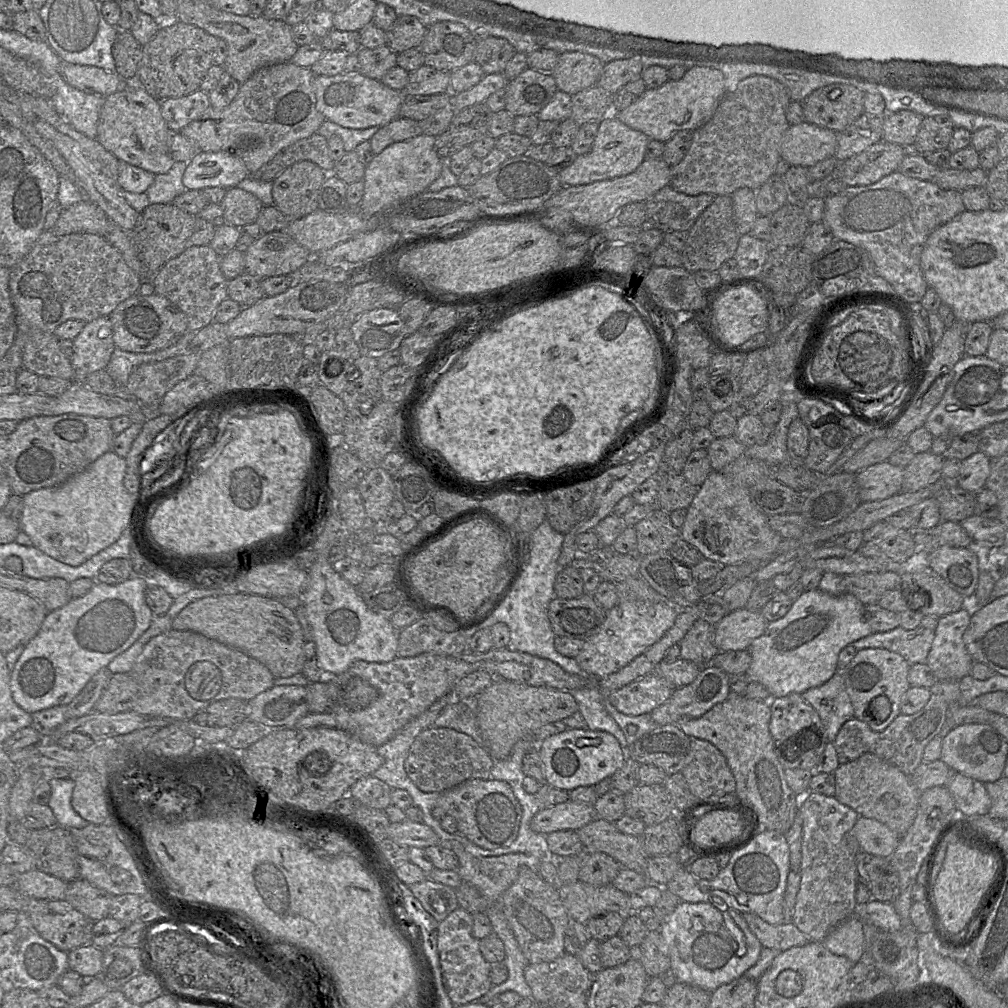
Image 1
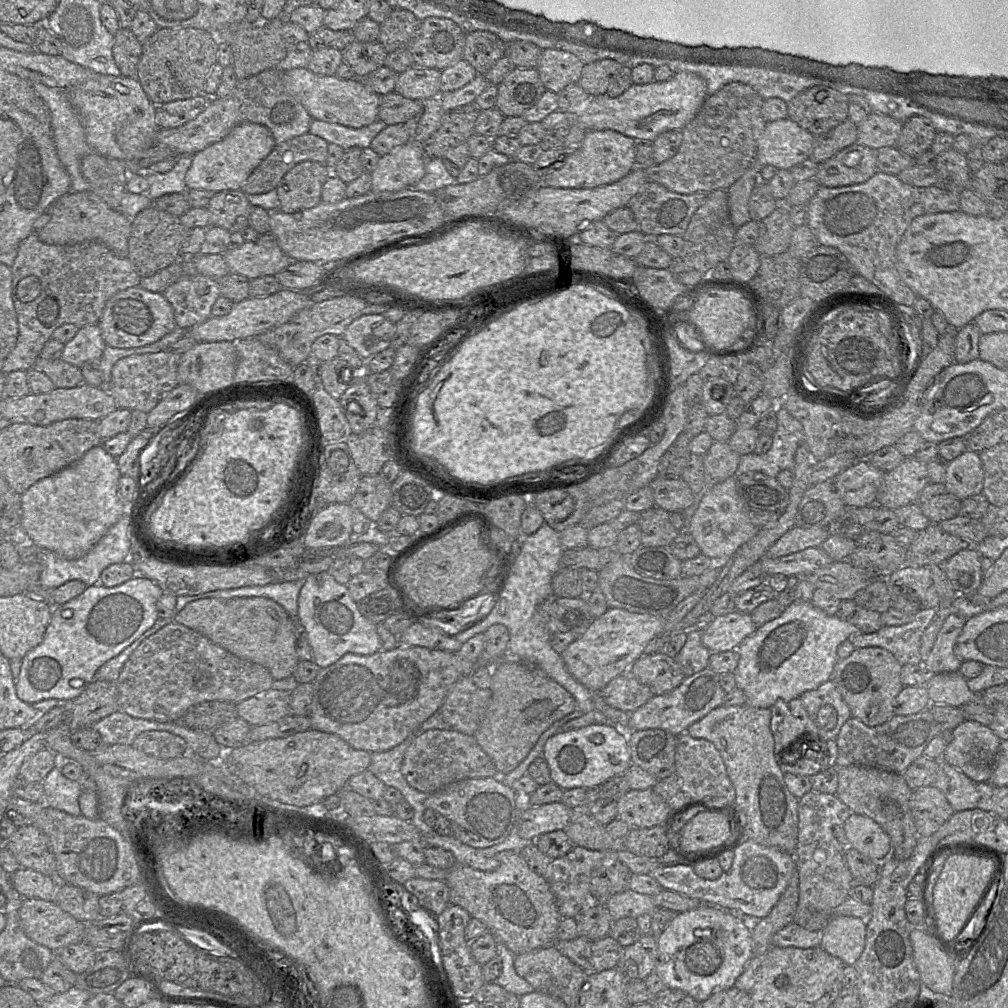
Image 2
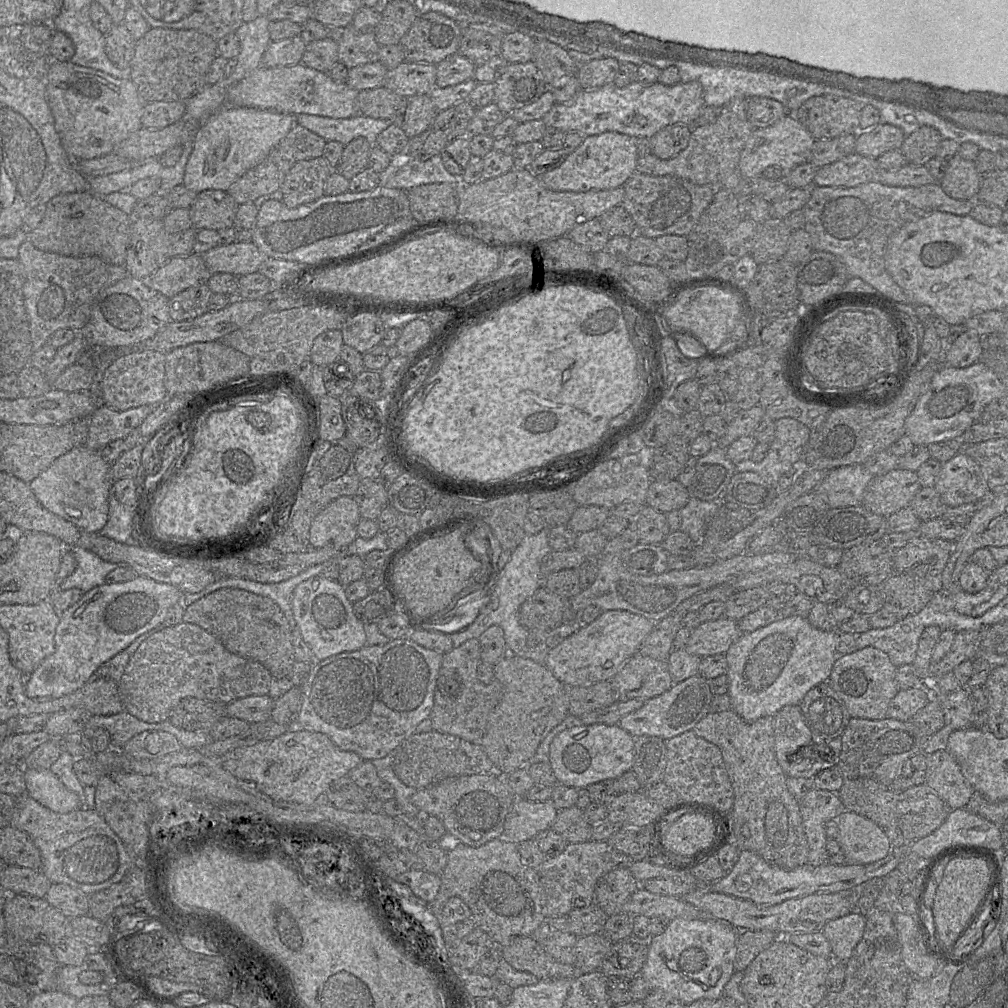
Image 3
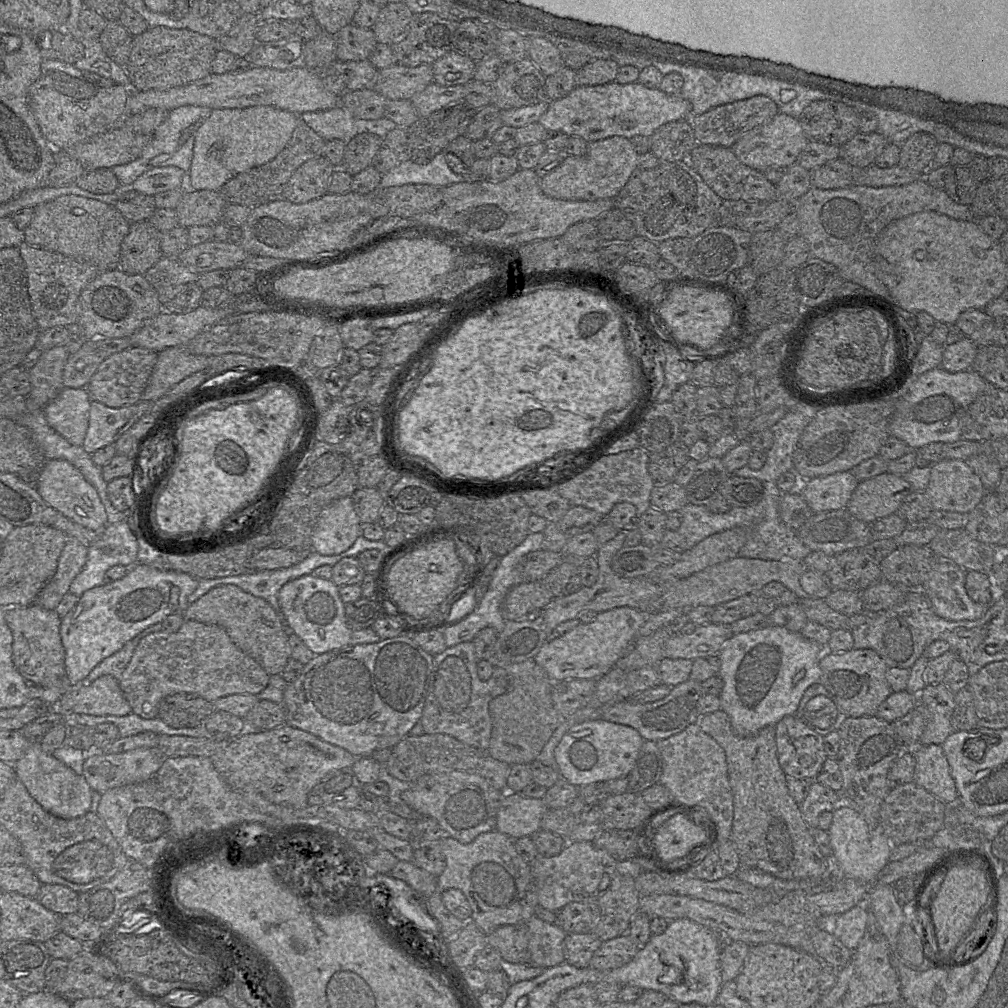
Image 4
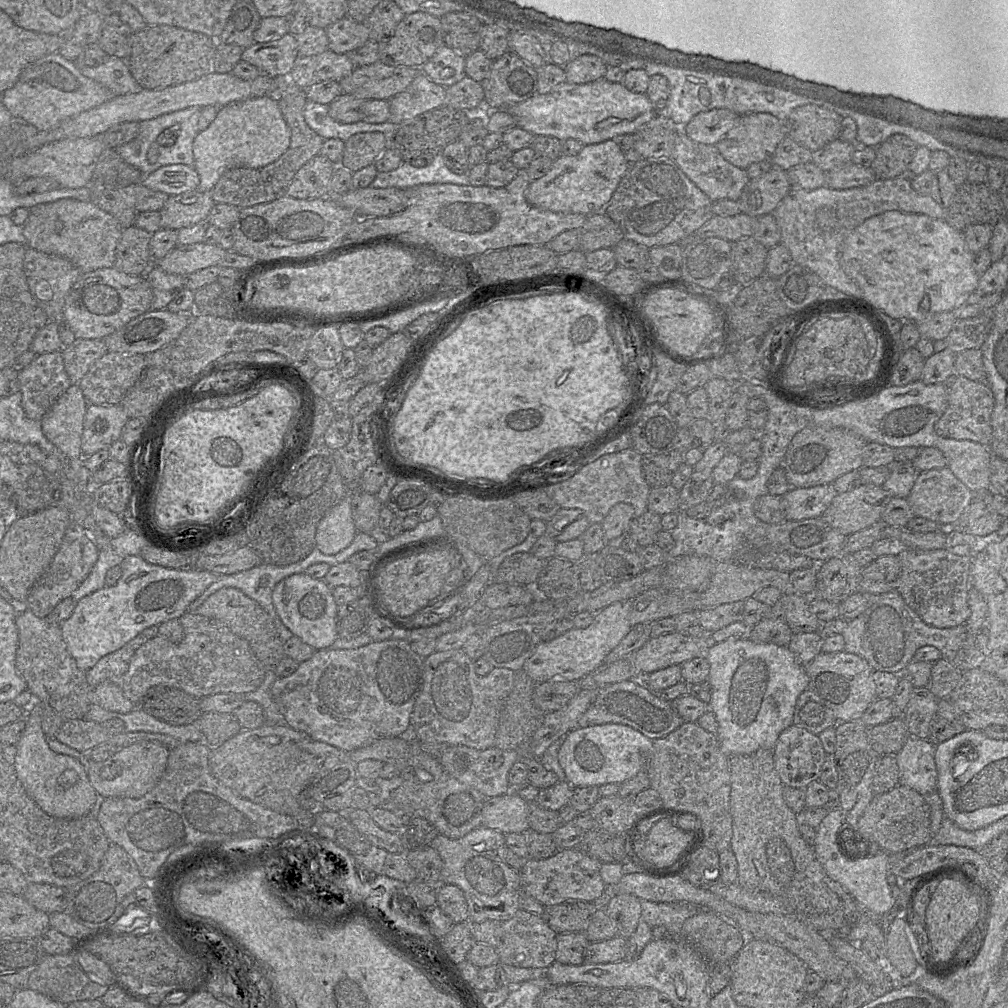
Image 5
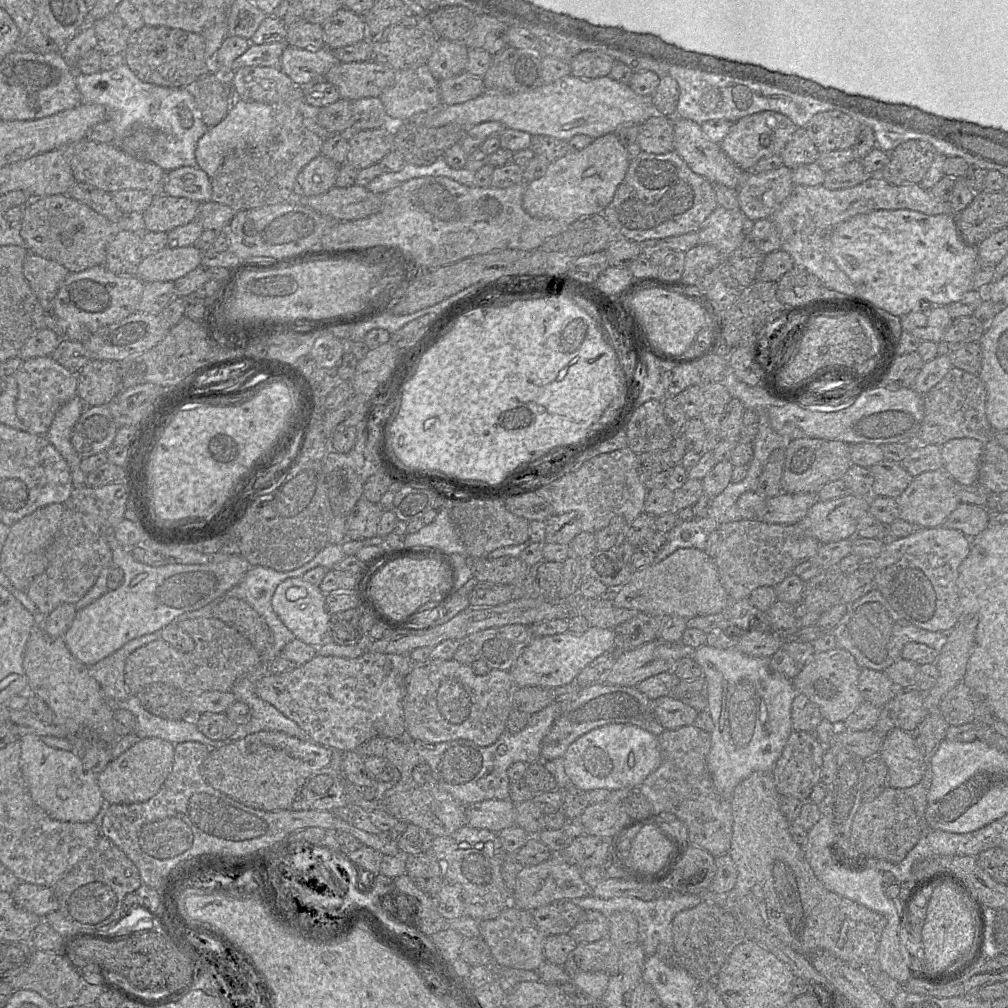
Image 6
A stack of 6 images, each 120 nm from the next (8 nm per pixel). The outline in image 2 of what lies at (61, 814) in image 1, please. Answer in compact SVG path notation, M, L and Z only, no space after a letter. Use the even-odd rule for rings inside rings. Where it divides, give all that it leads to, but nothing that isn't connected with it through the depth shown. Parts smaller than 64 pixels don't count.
M58 764L43 779L43 803L72 816L81 816L78 798L82 793L82 782L72 781L61 772Z

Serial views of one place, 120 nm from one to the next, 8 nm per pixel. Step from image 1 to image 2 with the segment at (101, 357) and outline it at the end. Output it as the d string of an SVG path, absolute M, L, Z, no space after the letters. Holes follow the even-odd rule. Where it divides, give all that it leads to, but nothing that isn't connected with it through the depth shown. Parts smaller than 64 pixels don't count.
M98 324L86 325L64 344L60 359L81 368L87 362L99 362L105 347Z

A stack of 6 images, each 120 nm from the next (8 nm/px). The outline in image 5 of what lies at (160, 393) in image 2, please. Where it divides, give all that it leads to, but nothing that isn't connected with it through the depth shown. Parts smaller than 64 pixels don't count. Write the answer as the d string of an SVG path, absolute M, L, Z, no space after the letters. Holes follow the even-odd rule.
M107 352L90 366L78 384L73 385L79 385L88 405L119 405L144 369L145 355Z

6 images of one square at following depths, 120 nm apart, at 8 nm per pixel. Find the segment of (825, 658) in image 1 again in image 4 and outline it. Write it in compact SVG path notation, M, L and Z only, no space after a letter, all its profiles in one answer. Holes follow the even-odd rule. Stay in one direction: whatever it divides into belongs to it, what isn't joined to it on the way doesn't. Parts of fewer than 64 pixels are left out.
M768 625L767 627L761 628L759 630L733 634L726 641L717 655L720 659L720 670L718 675L723 680L723 689L719 695L721 709L729 716L734 732L740 737L749 737L755 735L764 727L775 726L785 716L795 715L806 689L814 683L818 683L819 681L821 676L819 660L825 651L825 647L821 646L815 641L805 638L800 632L792 632L782 626Z

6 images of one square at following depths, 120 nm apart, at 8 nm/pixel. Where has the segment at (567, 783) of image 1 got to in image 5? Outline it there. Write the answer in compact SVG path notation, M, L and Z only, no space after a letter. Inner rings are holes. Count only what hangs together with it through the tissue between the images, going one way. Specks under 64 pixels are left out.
M602 724L575 728L563 739L558 760L566 781L573 788L622 784L643 767L643 758L650 757L653 741L635 729L622 724Z

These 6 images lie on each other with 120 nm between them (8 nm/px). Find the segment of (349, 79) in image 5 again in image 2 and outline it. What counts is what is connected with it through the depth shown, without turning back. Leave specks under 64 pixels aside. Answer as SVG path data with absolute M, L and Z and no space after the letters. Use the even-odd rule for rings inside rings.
M412 66L399 73L395 92L416 100L436 98L441 94L441 73L437 69Z

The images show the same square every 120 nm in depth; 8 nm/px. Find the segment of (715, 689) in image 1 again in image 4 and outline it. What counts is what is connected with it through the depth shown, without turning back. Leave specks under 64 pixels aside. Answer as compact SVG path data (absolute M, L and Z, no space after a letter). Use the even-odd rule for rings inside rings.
M692 679L671 688L663 699L650 703L634 703L630 700L616 702L607 707L601 719L629 726L639 732L645 741L661 741L682 732L688 725L698 723L697 703L702 694L702 682Z

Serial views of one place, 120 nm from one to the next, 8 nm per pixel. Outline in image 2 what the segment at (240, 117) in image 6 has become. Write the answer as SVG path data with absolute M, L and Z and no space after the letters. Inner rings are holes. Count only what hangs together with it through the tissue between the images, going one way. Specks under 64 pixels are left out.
M254 123L239 124L223 140L191 156L192 163L185 174L187 189L213 193L240 190L249 175L276 145L267 127Z

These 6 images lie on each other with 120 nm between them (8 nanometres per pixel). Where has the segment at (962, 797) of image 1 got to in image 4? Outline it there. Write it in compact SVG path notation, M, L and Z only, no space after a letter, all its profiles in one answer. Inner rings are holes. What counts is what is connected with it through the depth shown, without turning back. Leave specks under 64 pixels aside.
M918 744L911 752L916 760L914 782L945 803L958 802L958 791L942 746Z

